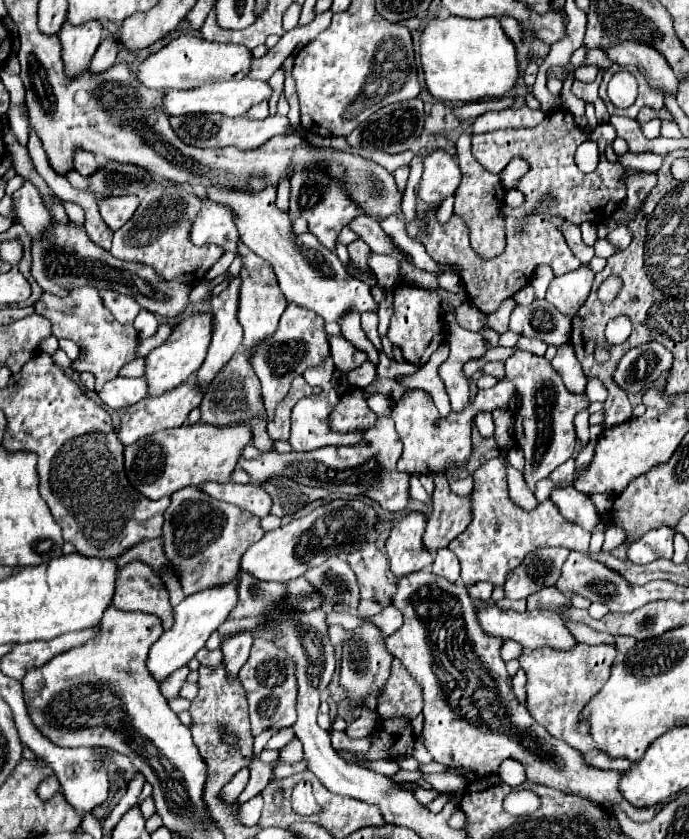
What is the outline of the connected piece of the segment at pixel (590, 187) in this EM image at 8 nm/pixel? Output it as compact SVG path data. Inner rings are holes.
M564 110L552 112L550 116L546 116L542 124L534 128L508 128L508 130L476 134L472 138L472 154L474 158L478 158L478 164L482 164L486 170L492 170L489 172L500 174L501 171L498 170L503 170L504 164L508 164L514 156L520 156L530 164L528 174L516 184L516 188L524 192L526 204L520 208L504 208L504 214L506 214L504 254L492 260L480 260L476 252L470 248L468 228L465 228L464 221L458 216L452 216L448 224L438 224L434 218L434 212L436 212L434 208L426 208L424 216L418 216L414 224L408 224L408 232L410 236L418 238L416 234L418 226L424 226L430 234L430 238L424 242L426 252L436 262L456 264L460 268L460 278L474 306L484 314L490 314L498 308L502 300L522 290L530 282L534 270L540 264L550 264L556 276L580 268L580 260L574 258L568 244L564 242L564 236L560 234L560 230L556 230L550 224L548 218L558 214L570 220L572 224L582 224L582 222L598 224L608 220L612 212L620 208L622 200L626 198L626 186L620 180L622 166L612 164L604 156L604 148L612 144L614 138L616 138L616 130L612 126L598 126L594 134L588 136L584 130L578 130L578 126L574 124L574 116ZM586 138L592 138L600 148L598 168L590 174L578 172L578 166L574 162L574 152L578 144L582 144Z

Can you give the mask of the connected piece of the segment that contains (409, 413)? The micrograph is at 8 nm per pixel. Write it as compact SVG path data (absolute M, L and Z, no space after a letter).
M500 380L494 388L480 390L476 398L470 400L462 412L452 410L448 418L440 418L430 392L420 390L420 388L406 390L400 400L394 400L392 410L388 414L394 420L398 436L404 444L402 456L398 460L398 470L402 470L404 474L422 476L422 474L446 474L452 468L454 470L466 468L472 456L472 420L480 412L494 412L496 408L508 410L512 394L514 394L512 382Z

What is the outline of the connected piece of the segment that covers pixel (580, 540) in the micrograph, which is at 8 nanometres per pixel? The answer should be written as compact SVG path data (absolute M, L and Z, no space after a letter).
M500 458L484 462L474 472L472 498L472 522L468 528L450 542L450 550L458 556L462 564L462 582L474 584L480 580L502 586L506 574L520 564L520 560L540 548L540 546L564 546L568 550L580 550L588 554L590 532L582 530L578 524L564 520L552 500L540 502L534 510L522 510L508 498L506 472Z

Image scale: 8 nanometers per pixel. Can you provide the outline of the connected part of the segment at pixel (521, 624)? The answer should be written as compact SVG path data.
M488 602L486 606L476 606L478 610L478 620L484 632L492 634L492 636L500 636L500 638L510 638L520 642L524 648L536 650L538 646L550 646L556 650L570 650L574 648L578 642L572 636L572 632L566 628L564 620L552 612L552 610L534 610L534 612L514 612L514 610L502 610L498 608L494 602Z

